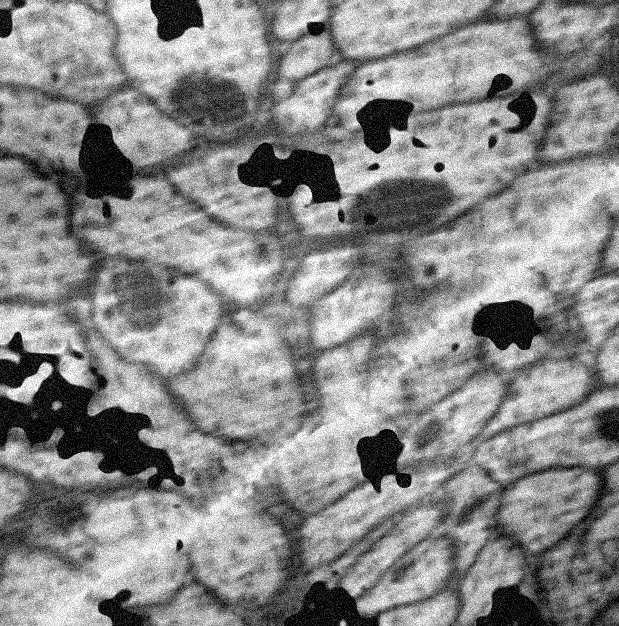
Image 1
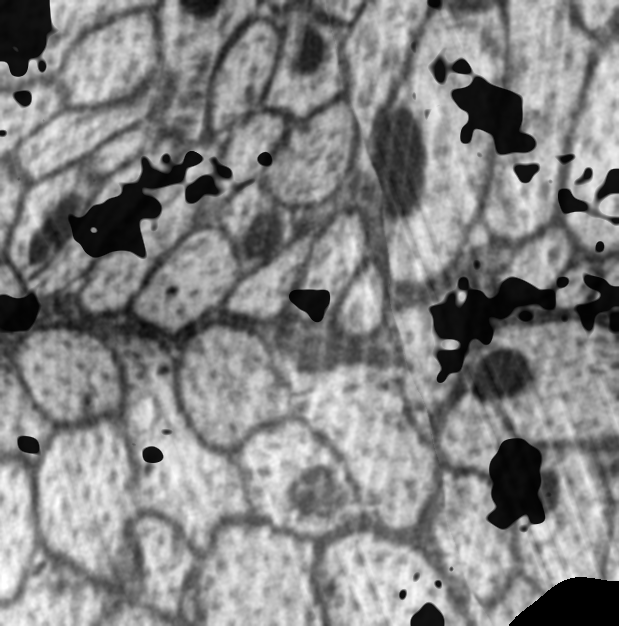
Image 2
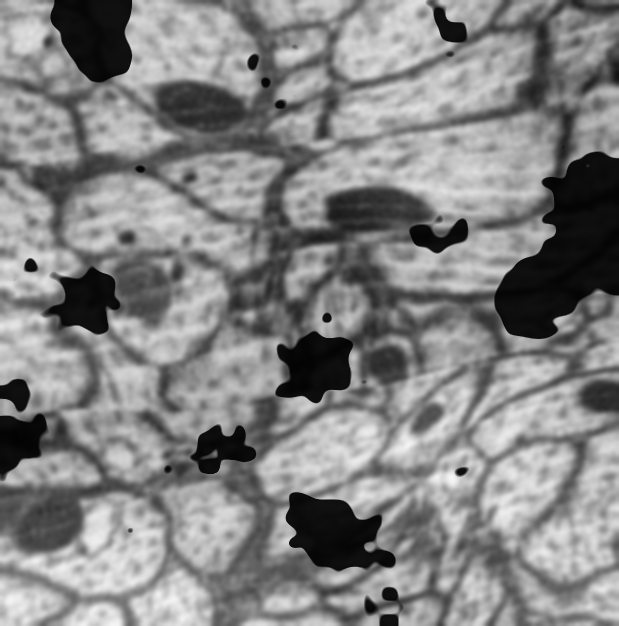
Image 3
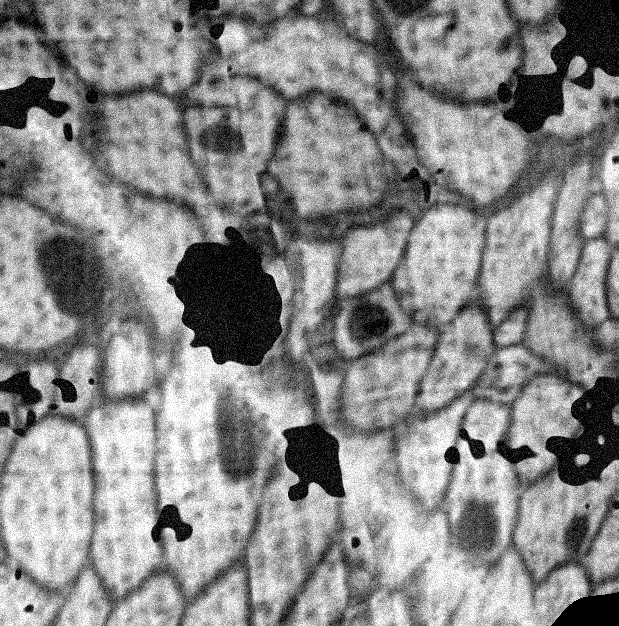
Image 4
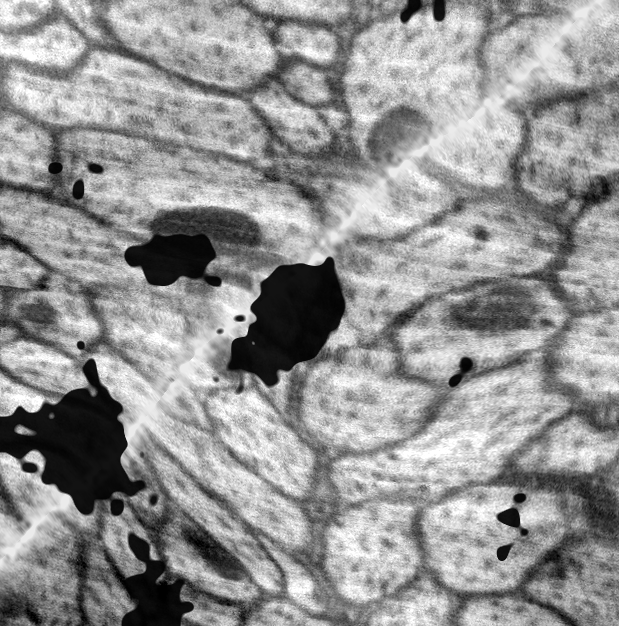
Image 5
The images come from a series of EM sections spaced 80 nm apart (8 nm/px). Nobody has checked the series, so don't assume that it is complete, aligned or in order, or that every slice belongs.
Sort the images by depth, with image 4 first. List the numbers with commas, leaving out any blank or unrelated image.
4, 3, 1, 5, 2

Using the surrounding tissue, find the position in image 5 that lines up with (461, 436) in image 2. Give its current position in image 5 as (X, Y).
(466, 170)

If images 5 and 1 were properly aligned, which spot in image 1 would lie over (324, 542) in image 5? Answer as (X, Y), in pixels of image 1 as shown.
(301, 551)

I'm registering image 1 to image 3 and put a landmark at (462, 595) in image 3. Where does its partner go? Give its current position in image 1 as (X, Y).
(463, 604)

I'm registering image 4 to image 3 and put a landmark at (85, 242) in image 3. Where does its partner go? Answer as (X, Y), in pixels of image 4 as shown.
(167, 115)

